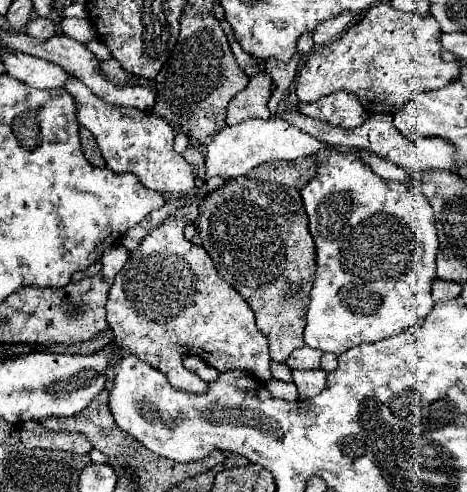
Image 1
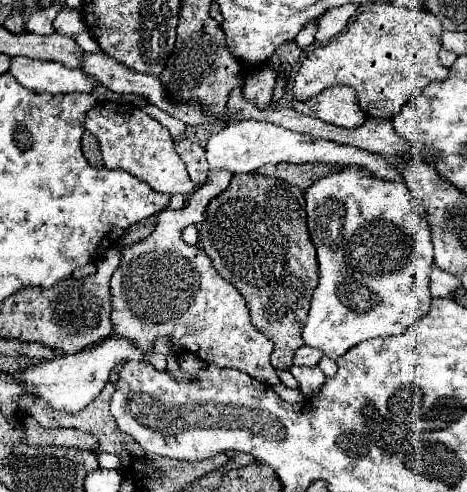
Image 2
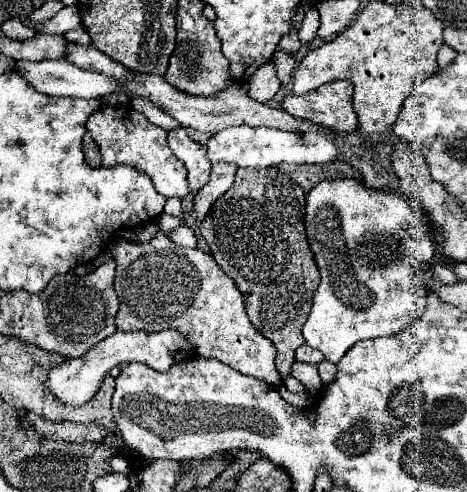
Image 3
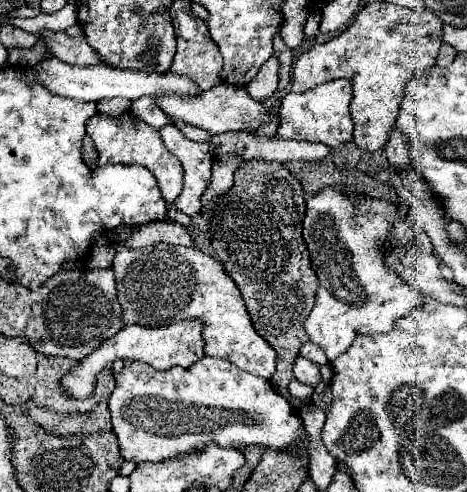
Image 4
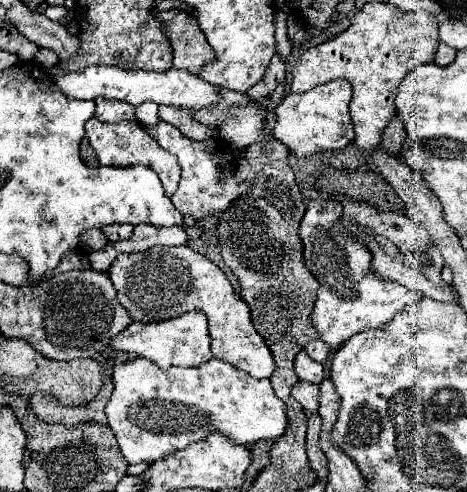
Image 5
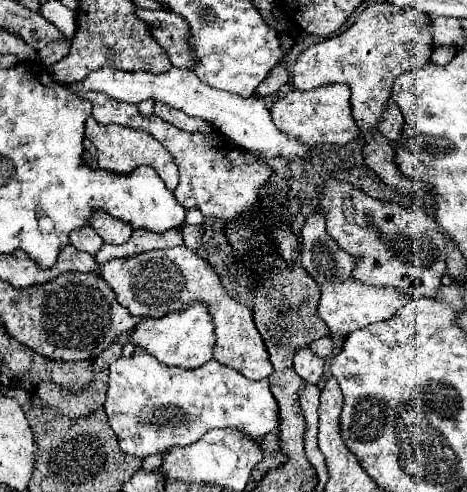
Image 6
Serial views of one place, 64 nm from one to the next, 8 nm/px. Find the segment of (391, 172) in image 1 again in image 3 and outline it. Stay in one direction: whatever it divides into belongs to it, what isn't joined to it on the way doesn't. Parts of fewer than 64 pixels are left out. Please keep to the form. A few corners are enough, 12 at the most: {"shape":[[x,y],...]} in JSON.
{"shape":[[232,126],[208,144],[210,164],[328,164],[334,140]]}

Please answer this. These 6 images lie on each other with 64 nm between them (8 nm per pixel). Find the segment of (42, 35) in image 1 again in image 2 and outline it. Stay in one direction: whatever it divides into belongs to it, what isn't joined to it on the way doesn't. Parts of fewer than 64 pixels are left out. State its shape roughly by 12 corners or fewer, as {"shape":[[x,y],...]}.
{"shape":[[58,6],[36,10],[26,30],[52,34]]}

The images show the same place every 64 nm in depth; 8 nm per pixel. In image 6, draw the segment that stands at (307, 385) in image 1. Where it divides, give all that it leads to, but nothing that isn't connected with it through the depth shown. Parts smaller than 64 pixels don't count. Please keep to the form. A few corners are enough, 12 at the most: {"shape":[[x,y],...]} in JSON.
{"shape":[[308,348],[294,356],[296,374],[304,382],[318,384],[324,360]]}

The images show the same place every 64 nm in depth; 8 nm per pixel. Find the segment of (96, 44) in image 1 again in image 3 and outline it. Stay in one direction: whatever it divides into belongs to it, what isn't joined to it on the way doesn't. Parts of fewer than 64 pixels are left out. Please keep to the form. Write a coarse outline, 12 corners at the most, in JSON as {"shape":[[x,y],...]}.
{"shape":[[84,27],[66,33],[66,39],[85,46],[92,46]]}

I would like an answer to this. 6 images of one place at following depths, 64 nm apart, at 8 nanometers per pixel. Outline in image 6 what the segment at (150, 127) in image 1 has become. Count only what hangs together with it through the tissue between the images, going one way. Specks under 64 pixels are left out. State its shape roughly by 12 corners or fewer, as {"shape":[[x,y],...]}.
{"shape":[[86,120],[98,166],[128,174],[152,166],[178,186],[178,168],[146,132]]}

